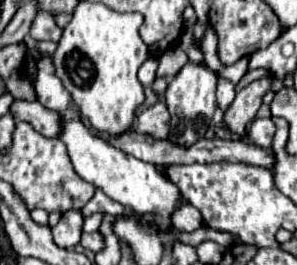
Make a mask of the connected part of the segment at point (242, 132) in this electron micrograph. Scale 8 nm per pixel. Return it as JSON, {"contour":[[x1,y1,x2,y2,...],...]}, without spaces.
{"contour":[[273,74,251,82,241,92,237,92,237,98,227,108,225,124,229,126,231,132,241,136,241,142,249,144,249,136,247,136,245,128,255,118,255,114,257,114,257,110,259,110,259,106,263,102,263,96,271,90,271,82,273,82]]}

